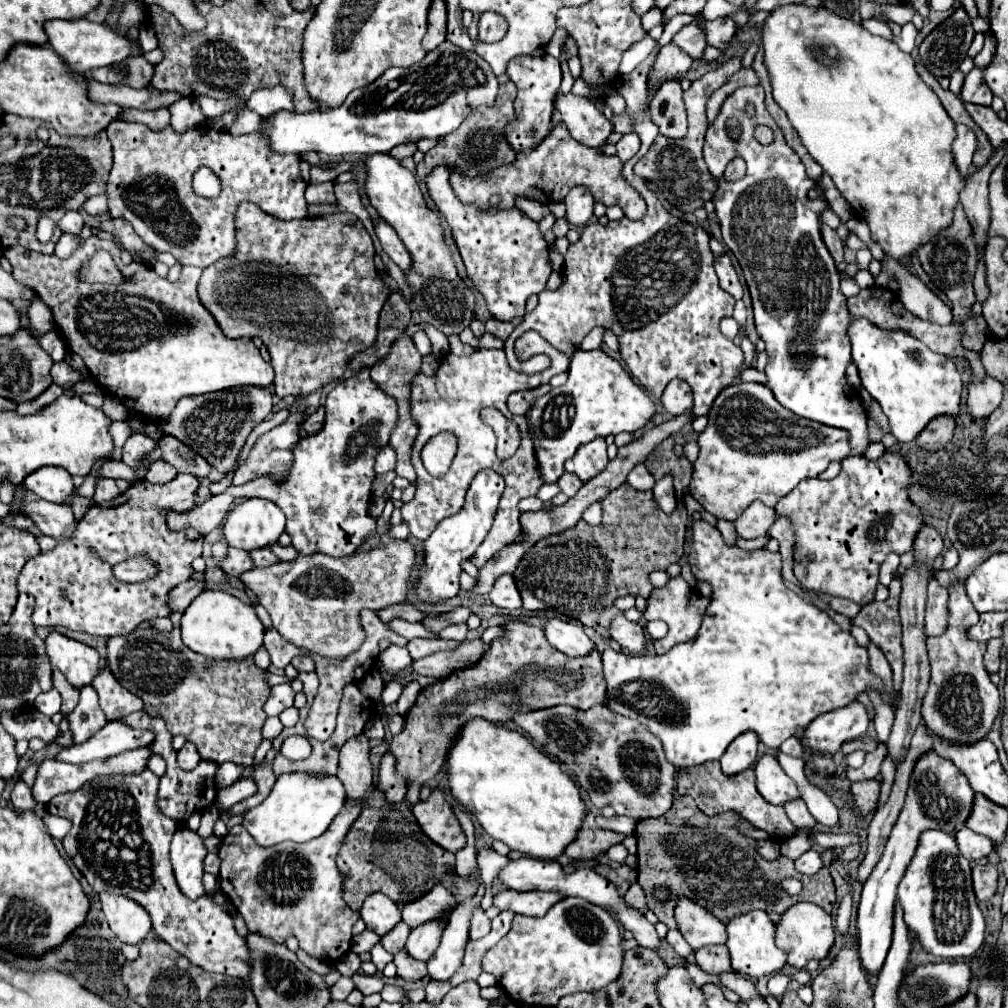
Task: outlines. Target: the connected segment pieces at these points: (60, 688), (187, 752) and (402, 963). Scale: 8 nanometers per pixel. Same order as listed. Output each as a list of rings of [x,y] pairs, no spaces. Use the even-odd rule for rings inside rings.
[[[53,670],[53,688],[61,694],[63,698],[63,706],[61,706],[61,714],[69,714],[73,712],[73,708],[77,706],[77,696],[79,692],[73,690],[73,686],[65,680],[65,676],[61,676],[61,672]]]
[[[187,742],[187,744],[177,752],[177,762],[179,762],[179,766],[181,766],[183,770],[193,770],[193,768],[201,762],[201,756],[199,756],[195,744]]]
[[[401,950],[397,956],[395,956],[395,966],[397,966],[397,976],[403,978],[403,980],[409,980],[409,982],[417,982],[421,978],[425,978],[425,962],[419,962],[419,960],[413,960],[411,956],[407,956],[405,950]]]

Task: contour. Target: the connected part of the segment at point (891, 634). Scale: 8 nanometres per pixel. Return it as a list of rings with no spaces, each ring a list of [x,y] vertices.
[[[895,578],[889,586],[889,598],[885,602],[871,602],[861,608],[851,622],[861,626],[871,642],[875,642],[887,656],[893,670],[893,688],[901,690],[903,680],[903,644],[901,644],[901,620],[899,620],[899,592],[901,580]]]

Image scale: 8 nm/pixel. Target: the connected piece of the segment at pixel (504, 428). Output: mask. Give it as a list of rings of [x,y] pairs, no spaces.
[[[483,408],[481,420],[489,424],[497,436],[497,456],[499,458],[511,458],[515,450],[519,448],[521,434],[515,422],[505,418],[497,408]]]

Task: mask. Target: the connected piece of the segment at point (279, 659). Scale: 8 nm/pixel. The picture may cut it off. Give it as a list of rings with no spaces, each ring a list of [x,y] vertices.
[[[277,630],[265,632],[265,648],[271,656],[271,664],[277,668],[285,668],[293,656],[303,656],[303,654],[307,656],[305,648],[297,648],[295,644],[289,644]]]

